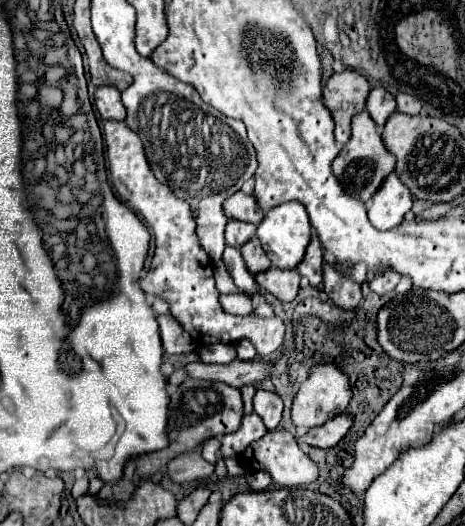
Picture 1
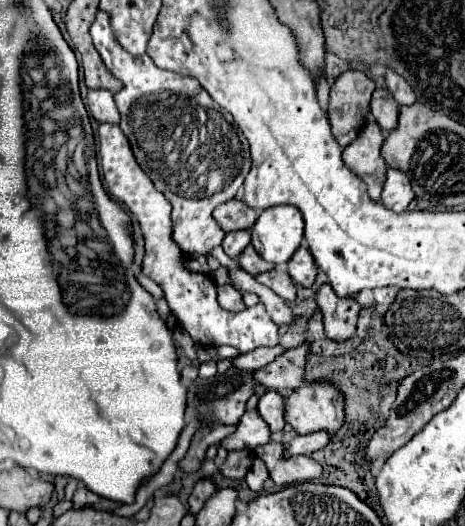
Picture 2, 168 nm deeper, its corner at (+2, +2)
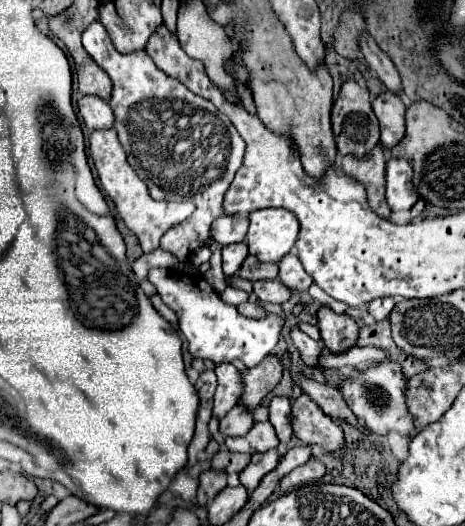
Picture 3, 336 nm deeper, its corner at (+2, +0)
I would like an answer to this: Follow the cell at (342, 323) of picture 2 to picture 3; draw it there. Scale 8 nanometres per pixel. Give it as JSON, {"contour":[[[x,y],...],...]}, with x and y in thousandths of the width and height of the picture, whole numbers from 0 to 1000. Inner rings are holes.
{"contour":[[[692,584],[684,591],[684,622],[688,641],[710,671],[740,671],[766,660],[770,618],[748,599],[723,599],[710,584]]]}

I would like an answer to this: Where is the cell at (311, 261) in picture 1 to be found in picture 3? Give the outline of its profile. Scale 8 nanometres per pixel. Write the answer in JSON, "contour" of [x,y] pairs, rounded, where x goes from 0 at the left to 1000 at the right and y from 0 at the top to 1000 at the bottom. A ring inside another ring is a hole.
{"contour":[[[619,481],[606,496],[602,496],[602,534],[628,549],[628,553],[662,553],[662,546],[671,542],[671,527],[649,511],[649,500],[641,496],[641,489],[632,481]]]}

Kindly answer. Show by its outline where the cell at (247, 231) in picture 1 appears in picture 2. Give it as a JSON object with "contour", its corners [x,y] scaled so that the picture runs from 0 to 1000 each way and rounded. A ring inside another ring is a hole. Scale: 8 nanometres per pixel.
{"contour":[[[520,435],[520,439],[499,439],[499,443],[486,443],[482,458],[477,458],[477,473],[486,477],[486,485],[495,489],[512,489],[525,470],[538,462],[538,439],[533,435]]]}

